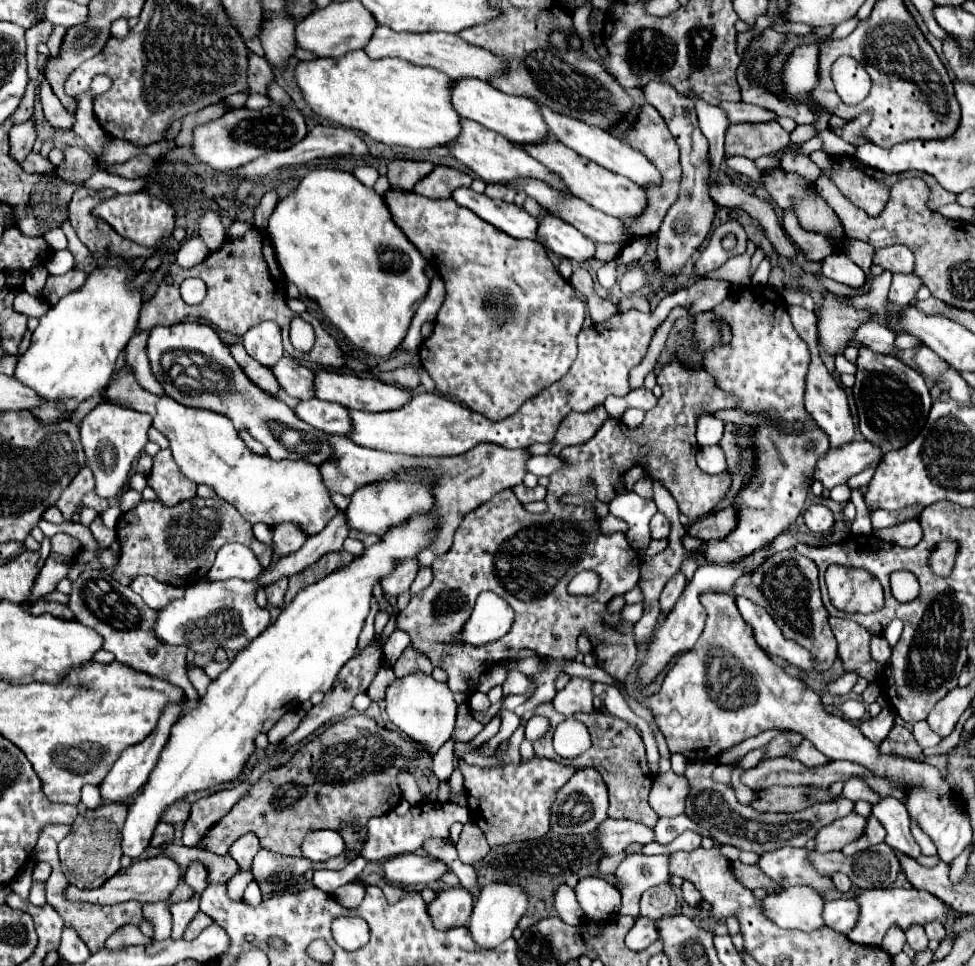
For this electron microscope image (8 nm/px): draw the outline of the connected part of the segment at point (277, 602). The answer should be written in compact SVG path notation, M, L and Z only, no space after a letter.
M280 579L272 585L266 587L266 597L268 597L268 605L270 607L284 607L284 595L286 595L286 587L288 587L288 579Z

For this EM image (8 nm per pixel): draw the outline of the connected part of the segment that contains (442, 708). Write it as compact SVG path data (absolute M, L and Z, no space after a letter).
M412 673L404 679L396 679L386 691L386 713L390 721L408 737L418 741L430 757L434 757L434 753L452 737L456 709L458 705L448 683L438 683L432 679L432 675Z

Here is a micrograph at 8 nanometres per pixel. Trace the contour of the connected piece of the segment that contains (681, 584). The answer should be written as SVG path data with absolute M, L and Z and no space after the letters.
M678 571L678 573L666 583L666 587L664 587L662 595L660 595L662 613L668 613L668 611L674 607L674 603L676 603L678 597L680 597L680 593L684 591L684 587L686 587L686 577L684 577L682 571Z

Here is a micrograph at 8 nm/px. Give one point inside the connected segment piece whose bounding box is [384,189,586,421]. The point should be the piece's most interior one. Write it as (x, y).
(508, 327)

